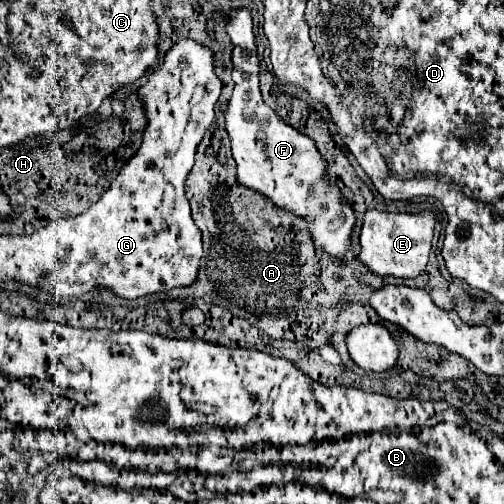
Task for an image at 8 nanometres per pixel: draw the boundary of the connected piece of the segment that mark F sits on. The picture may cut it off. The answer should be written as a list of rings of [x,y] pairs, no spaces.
[[[242,8],[226,12],[226,32],[234,44],[232,80],[236,86],[228,100],[224,128],[232,142],[232,156],[238,164],[238,182],[262,192],[276,206],[294,210],[308,220],[316,246],[334,258],[342,258],[350,248],[354,212],[340,200],[338,188],[326,182],[326,162],[318,154],[314,142],[278,118],[278,114],[262,100],[258,82],[260,60],[256,56],[250,10]]]

